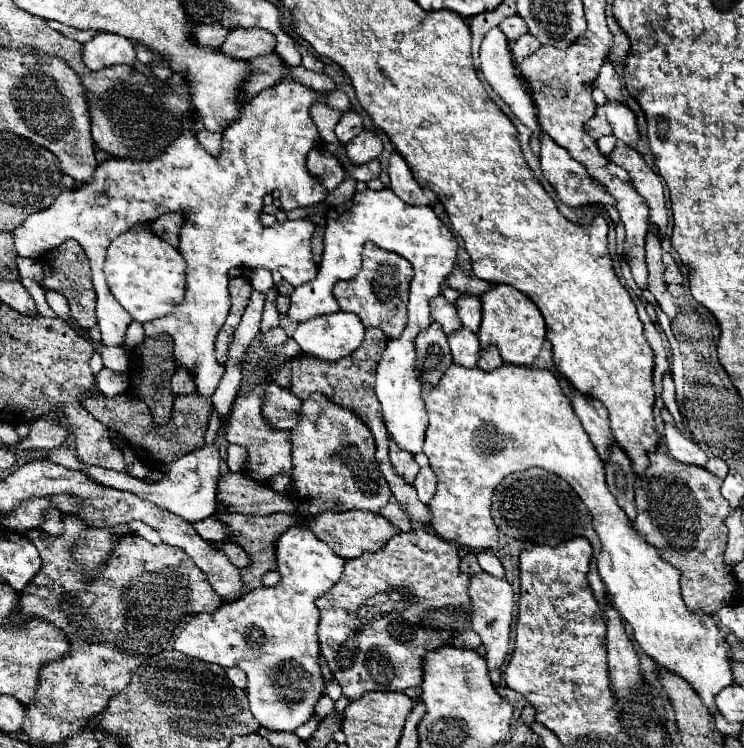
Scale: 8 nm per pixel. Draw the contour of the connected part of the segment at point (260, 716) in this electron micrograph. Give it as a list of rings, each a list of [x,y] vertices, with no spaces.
[[[310,529],[284,531],[274,543],[274,551],[276,571],[280,573],[276,587],[258,587],[214,613],[194,615],[174,641],[174,649],[220,667],[240,667],[248,675],[250,711],[258,723],[270,731],[296,731],[310,721],[324,685],[332,681],[332,671],[320,655],[314,601],[338,583],[346,561]]]

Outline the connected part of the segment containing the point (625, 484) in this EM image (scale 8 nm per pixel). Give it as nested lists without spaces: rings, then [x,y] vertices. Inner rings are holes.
[[[612,443],[610,451],[612,451],[612,455],[606,463],[606,483],[608,483],[610,493],[616,497],[618,505],[630,519],[630,523],[634,523],[634,519],[636,519],[636,505],[634,505],[636,475],[634,475],[634,469],[632,469],[626,453],[616,443]]]

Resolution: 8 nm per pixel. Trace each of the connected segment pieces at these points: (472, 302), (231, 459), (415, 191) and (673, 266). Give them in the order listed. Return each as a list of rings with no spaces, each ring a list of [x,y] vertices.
[[[460,295],[456,301],[456,309],[458,315],[462,319],[464,327],[470,327],[472,331],[476,331],[480,327],[480,319],[482,319],[482,303],[478,297],[472,295]]]
[[[235,444],[228,445],[228,455],[226,455],[226,461],[228,461],[228,467],[230,471],[238,473],[242,471],[242,465],[247,461],[247,449]]]
[[[392,153],[388,159],[388,175],[390,175],[390,189],[406,203],[410,205],[434,205],[438,201],[436,193],[432,189],[420,187],[414,181],[414,175],[408,167],[408,163],[402,159],[400,153]]]
[[[664,253],[664,281],[670,285],[670,283],[682,283],[682,273],[680,273],[680,267],[678,263],[674,261],[674,257],[670,253]]]

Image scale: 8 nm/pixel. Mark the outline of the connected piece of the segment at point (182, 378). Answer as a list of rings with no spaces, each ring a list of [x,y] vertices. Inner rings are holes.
[[[182,367],[172,377],[172,393],[174,395],[192,395],[194,393],[194,377]]]

